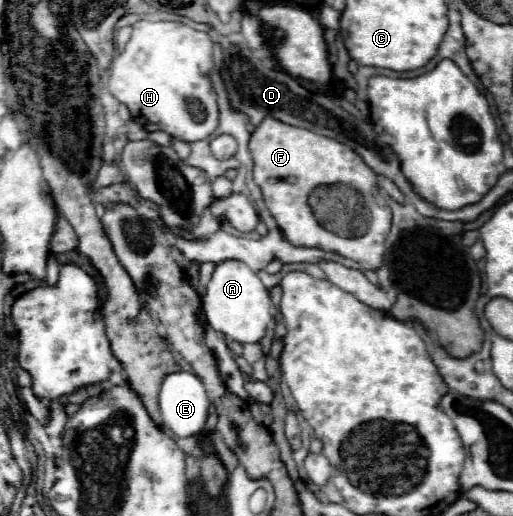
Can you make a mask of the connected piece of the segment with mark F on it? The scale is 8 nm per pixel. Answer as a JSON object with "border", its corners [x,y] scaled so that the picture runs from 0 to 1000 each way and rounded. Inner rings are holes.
{"border":[[[519,225],[487,267],[487,298],[495,310],[495,353],[507,360],[519,403],[526,407],[554,461],[569,477],[604,477],[635,488],[655,488],[663,496],[698,508],[710,523],[737,523],[745,516],[749,465],[760,446],[764,411],[752,399],[749,380],[737,372],[733,360],[737,337],[725,333],[710,318],[710,310],[694,302],[694,295],[671,287],[671,279],[655,271],[620,264],[593,248],[554,240],[534,225]],[[651,353],[667,353],[694,364],[717,391],[717,403],[725,411],[725,438],[721,450],[713,450],[706,461],[663,461],[632,446],[608,419],[600,399],[600,376],[624,357],[651,357]]]}

